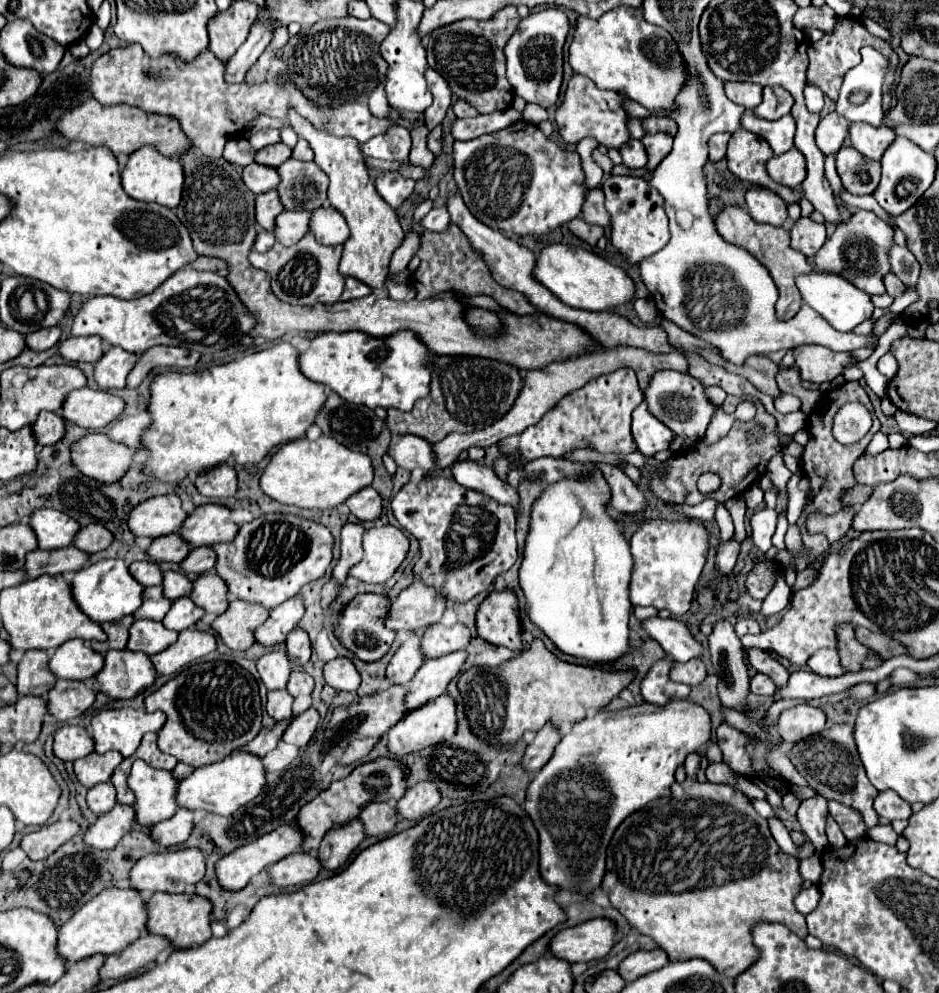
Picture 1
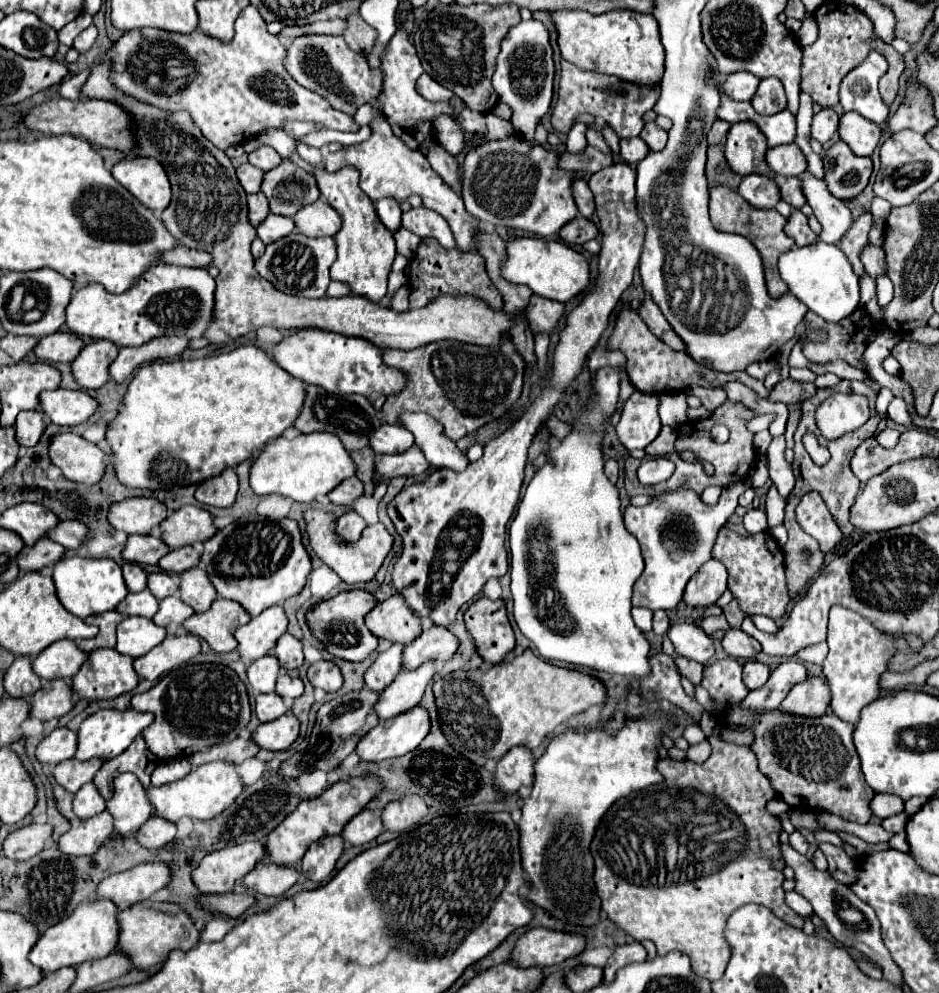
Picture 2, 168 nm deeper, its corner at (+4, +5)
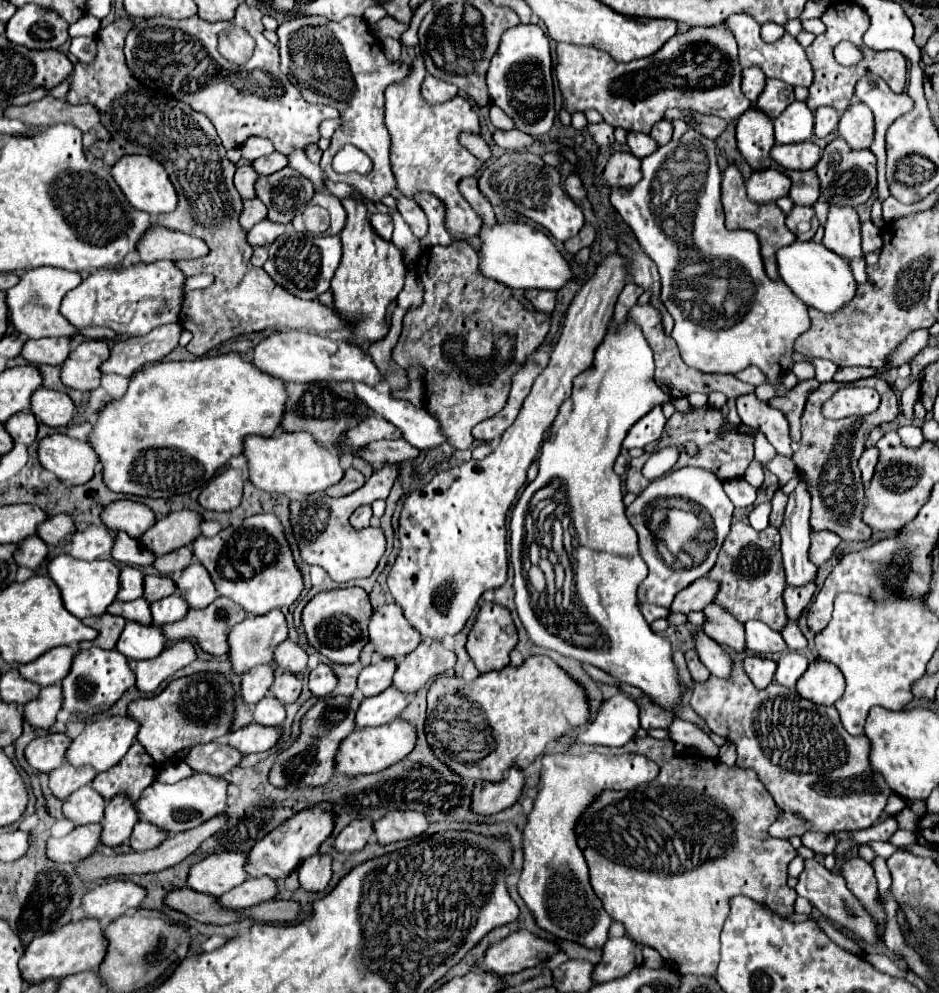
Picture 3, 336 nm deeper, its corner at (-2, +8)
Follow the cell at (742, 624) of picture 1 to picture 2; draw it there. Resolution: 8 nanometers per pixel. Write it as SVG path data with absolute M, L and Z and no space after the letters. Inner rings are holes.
M721 615L719 617L706 617L703 619L701 626L704 631L710 636L712 636L713 633L717 630L727 631L731 628L724 615Z

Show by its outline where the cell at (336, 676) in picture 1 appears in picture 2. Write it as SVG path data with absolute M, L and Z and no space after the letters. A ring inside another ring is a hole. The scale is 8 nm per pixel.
M318 661L310 665L308 669L308 679L314 687L320 687L324 691L338 691L344 683L342 671L334 661Z

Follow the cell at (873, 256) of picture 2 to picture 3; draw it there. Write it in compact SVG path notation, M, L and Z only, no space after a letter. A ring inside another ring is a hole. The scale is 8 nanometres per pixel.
M866 220L866 222L860 224L860 232L862 232L862 250L864 250L864 254L882 248L880 230L870 220Z

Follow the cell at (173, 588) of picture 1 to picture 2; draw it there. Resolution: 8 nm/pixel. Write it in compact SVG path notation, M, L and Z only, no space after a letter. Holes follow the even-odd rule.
M166 571L150 573L148 575L148 589L160 601L160 599L166 599L166 597L178 593L178 581L170 573L166 573Z

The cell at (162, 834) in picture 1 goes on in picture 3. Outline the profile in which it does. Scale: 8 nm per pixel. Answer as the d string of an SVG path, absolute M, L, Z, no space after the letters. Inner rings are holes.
M144 820L136 822L132 836L130 836L130 848L134 852L144 852L144 850L152 850L158 844L162 844L162 840L166 838L166 832L158 832L158 828L154 828L152 824L146 824Z

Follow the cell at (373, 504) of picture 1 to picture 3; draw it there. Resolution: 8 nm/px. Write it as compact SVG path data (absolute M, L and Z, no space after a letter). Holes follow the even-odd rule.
M348 468L348 470L344 472L344 478L342 478L338 484L330 486L330 488L326 490L326 494L328 494L328 496L332 496L332 498L348 496L350 492L358 490L362 484L364 484L364 476L362 476L356 468Z

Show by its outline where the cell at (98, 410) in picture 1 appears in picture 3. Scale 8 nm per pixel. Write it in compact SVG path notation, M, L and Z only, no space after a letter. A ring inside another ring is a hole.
M38 388L30 398L30 412L46 426L66 426L72 420L74 404L64 392Z

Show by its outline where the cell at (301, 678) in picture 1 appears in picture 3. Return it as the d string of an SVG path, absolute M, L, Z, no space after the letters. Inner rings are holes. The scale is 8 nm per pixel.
M282 672L274 678L270 686L270 694L278 698L282 704L294 702L302 692L302 682L296 676L290 676L290 672Z

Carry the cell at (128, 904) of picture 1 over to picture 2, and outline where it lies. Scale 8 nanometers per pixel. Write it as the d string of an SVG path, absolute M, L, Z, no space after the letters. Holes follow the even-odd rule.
M86 899L78 903L74 913L48 927L38 939L36 947L30 951L30 959L44 973L56 971L60 967L78 967L88 959L100 959L110 955L118 947L120 925L118 925L118 907L110 899Z

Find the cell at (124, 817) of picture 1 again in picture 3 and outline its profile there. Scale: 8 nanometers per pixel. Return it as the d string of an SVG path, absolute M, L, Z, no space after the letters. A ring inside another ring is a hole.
M86 824L82 828L74 828L64 838L48 838L46 856L52 862L78 862L94 852L98 846L100 824Z

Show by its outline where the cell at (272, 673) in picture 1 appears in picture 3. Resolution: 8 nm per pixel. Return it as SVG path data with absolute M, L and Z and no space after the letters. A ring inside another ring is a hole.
M268 664L252 668L250 672L246 672L242 676L242 698L244 698L244 702L250 706L258 704L266 696L272 680L274 680L274 670Z

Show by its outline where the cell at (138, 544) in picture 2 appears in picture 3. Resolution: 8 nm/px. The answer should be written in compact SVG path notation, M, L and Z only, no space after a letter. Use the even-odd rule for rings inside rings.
M118 532L112 546L112 558L126 566L150 566L154 560L154 554L146 552L146 548L142 548L138 540L126 536L126 532Z

